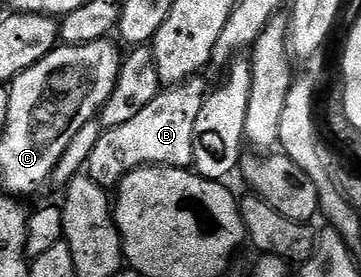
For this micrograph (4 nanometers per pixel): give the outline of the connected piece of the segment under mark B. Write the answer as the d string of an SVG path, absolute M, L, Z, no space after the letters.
M193 76L187 81L180 83L178 86L169 86L161 89L158 96L154 96L154 100L150 100L150 104L146 104L146 108L142 108L142 112L138 112L138 116L134 116L130 120L126 120L126 124L118 124L117 126L107 127L101 133L98 144L94 144L94 152L90 152L88 157L88 165L86 167L86 173L89 178L93 178L102 187L115 188L119 186L121 180L124 179L127 174L132 170L137 170L140 166L179 166L181 168L188 168L192 166L192 153L194 152L194 124L198 120L198 112L202 112L202 104L206 97L206 89L204 90L203 77Z

